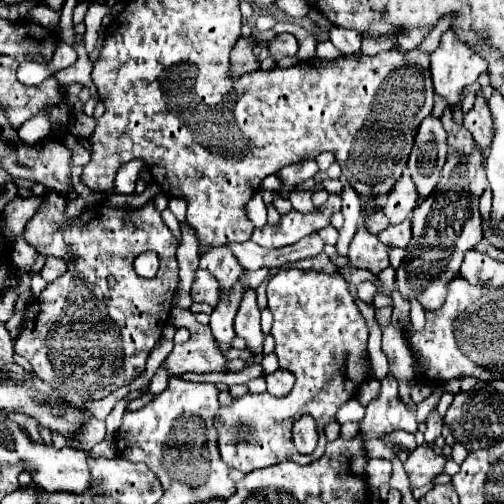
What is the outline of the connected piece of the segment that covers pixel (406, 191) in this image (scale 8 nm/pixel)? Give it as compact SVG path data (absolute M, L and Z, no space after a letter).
M402 177L386 197L386 205L382 207L382 211L390 219L390 225L396 225L402 223L406 215L414 211L416 205L418 205L418 193L414 189L412 179Z

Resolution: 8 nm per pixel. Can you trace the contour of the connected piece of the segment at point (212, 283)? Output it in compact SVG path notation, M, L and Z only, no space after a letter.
M196 269L192 283L194 301L204 301L214 307L218 303L218 282L206 269Z

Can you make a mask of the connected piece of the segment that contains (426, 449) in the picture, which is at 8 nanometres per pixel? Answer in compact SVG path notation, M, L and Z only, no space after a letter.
M426 443L416 447L414 451L410 451L410 455L404 463L404 469L410 479L410 489L418 489L418 487L430 483L434 477L444 473L444 465L446 465L446 457L436 455L434 449Z

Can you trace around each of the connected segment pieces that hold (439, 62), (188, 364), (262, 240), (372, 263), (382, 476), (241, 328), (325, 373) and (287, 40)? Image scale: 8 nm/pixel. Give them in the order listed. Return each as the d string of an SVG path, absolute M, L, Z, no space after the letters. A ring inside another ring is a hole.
M448 29L442 35L438 49L430 55L430 75L432 75L434 91L436 91L436 95L440 95L448 101L450 109L456 109L456 103L462 99L464 89L470 87L472 83L476 83L484 71L486 71L486 61L472 47L466 47L466 43L458 41L458 37L454 35L452 29Z
M174 307L174 325L186 327L192 335L186 343L174 345L172 353L164 359L164 369L168 375L182 373L208 373L208 371L224 371L226 359L214 343L208 325L200 325L194 315L186 309Z
M330 195L328 201L320 207L316 207L312 213L300 213L292 209L290 213L282 215L276 225L264 225L260 229L254 229L254 243L266 249L278 249L286 247L290 243L296 243L298 239L320 231L330 225L330 217L340 211L342 207L342 197L340 195Z
M364 225L358 227L358 231L350 243L348 261L352 267L366 269L374 275L378 275L380 271L390 267L388 247L382 247L382 243L378 243L378 237L370 235Z
M372 459L368 463L368 479L372 487L380 487L390 481L392 475L392 463L386 459Z
M250 289L242 297L236 321L234 321L234 333L236 337L242 337L246 341L246 349L258 357L262 355L262 341L264 333L260 329L260 309L256 305L256 293Z
M296 267L280 269L268 281L268 309L274 315L274 323L272 323L272 335L276 339L274 353L280 359L280 367L294 373L296 383L294 383L294 389L286 397L246 393L242 397L236 397L230 405L218 409L218 415L214 419L214 427L218 431L220 457L228 467L238 469L242 473L270 467L272 463L280 463L286 459L292 459L300 465L320 459L322 451L326 447L324 425L334 421L334 415L340 405L344 405L348 399L358 395L358 387L366 381L366 371L368 371L368 367L366 367L368 327L366 327L366 321L360 315L354 299L348 293L348 283L344 277L318 273L312 269L296 269ZM302 415L310 415L316 421L316 429L320 433L318 445L310 455L298 453L294 447L294 441L292 441L292 425Z
M282 33L282 35L276 35L270 43L268 43L268 55L274 59L274 61L280 61L282 57L294 57L298 51L298 41L294 35L290 33Z

